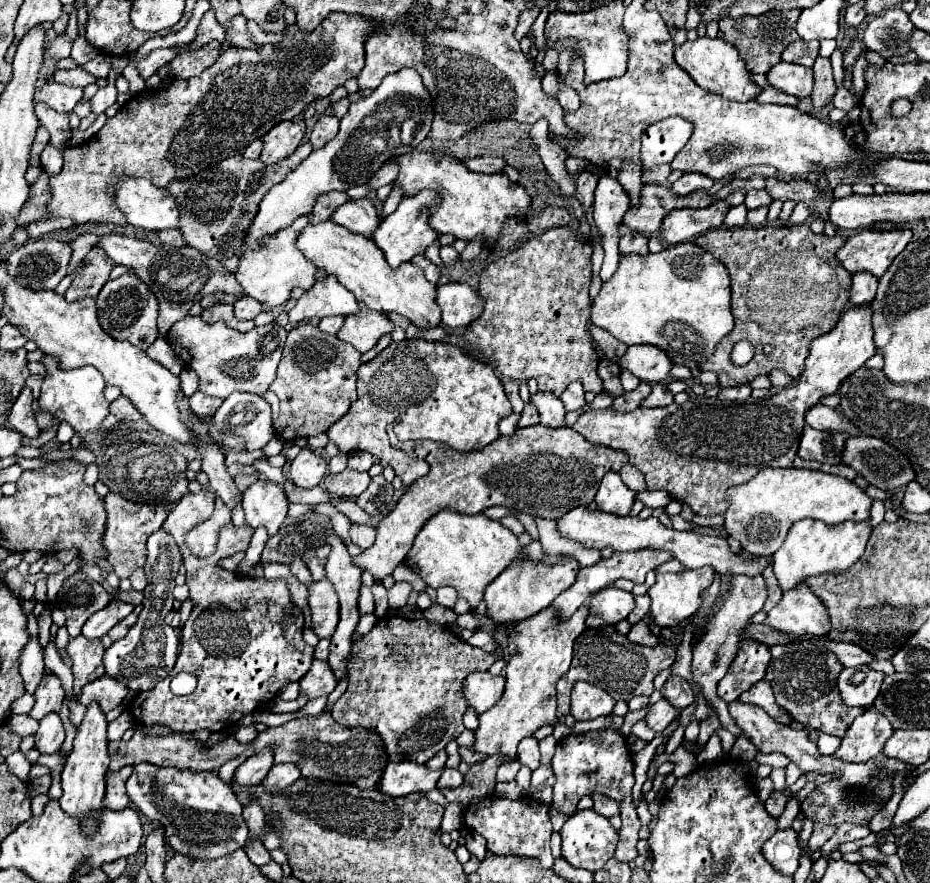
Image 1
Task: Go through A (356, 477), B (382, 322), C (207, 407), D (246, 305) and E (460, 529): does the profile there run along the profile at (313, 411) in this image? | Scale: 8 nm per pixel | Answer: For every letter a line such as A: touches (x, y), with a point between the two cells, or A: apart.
A: apart
B: touches (348, 343)
C: apart
D: apart
E: apart

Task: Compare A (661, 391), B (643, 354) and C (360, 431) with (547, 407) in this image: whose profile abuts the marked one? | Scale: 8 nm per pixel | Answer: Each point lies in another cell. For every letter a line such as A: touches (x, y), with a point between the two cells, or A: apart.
A: apart
B: apart
C: apart

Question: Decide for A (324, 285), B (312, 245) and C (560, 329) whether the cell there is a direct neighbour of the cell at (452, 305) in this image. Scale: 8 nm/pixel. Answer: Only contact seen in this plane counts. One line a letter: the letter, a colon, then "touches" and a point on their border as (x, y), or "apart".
A: apart
B: touches (438, 305)
C: touches (483, 308)

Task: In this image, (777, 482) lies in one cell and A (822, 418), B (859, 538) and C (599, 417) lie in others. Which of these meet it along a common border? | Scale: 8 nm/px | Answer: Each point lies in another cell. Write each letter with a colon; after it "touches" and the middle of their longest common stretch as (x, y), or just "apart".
A: apart
B: touches (818, 520)
C: touches (749, 480)

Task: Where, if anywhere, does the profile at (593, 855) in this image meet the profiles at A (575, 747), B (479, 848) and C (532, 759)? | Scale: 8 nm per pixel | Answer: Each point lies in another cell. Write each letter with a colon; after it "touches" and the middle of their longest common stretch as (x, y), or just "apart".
A: touches (616, 844)
B: apart
C: apart

